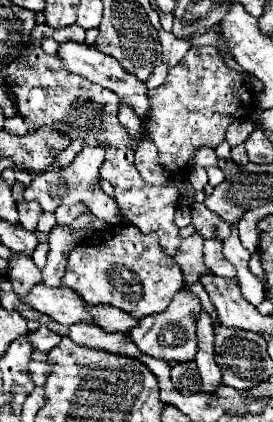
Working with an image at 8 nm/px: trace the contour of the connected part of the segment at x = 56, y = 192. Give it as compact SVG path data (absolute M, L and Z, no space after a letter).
M84 147L82 153L76 155L76 163L72 163L72 167L42 173L40 177L36 177L30 183L24 197L30 201L38 201L42 211L46 211L46 213L54 213L60 205L72 205L72 203L82 201L90 207L90 213L96 215L98 219L102 219L108 227L118 227L118 225L122 225L124 219L120 215L120 209L116 207L116 201L98 189L98 181L100 181L98 169L102 165L102 159L104 159L102 147Z

